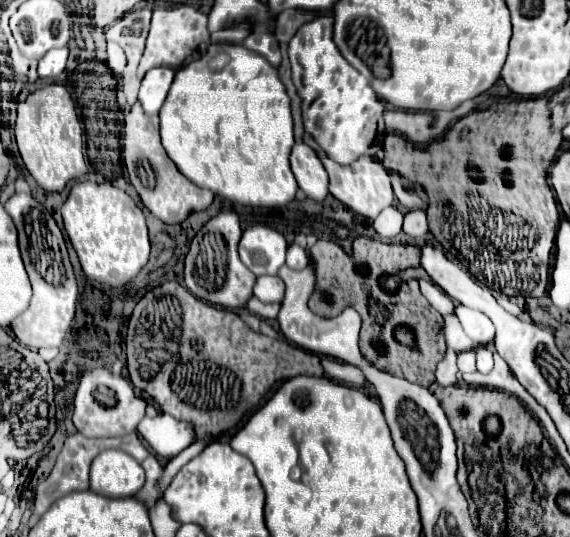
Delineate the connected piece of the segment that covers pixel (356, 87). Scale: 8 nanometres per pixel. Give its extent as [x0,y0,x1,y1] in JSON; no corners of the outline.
[289,16,385,164]

